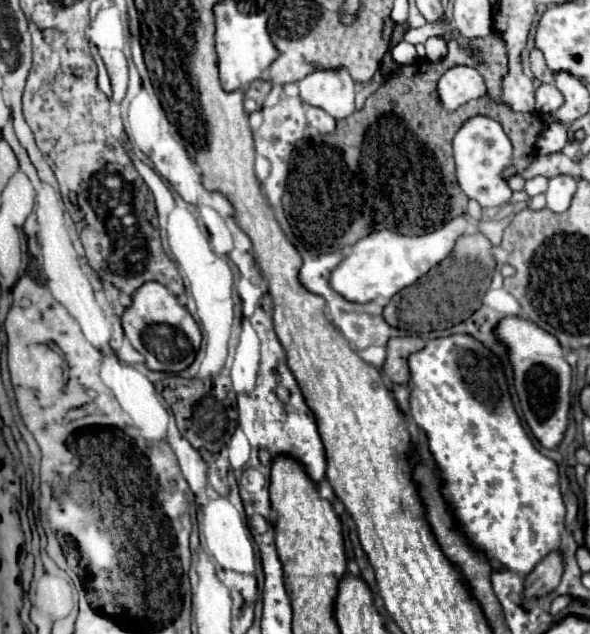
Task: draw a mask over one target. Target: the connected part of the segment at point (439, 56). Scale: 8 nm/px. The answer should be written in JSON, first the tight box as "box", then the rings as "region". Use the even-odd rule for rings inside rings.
{"box":[425,36,447,62],"region":[[[433,36],[425,42],[425,50],[427,50],[427,58],[431,62],[435,60],[443,60],[447,56],[447,40],[445,36]]]}

